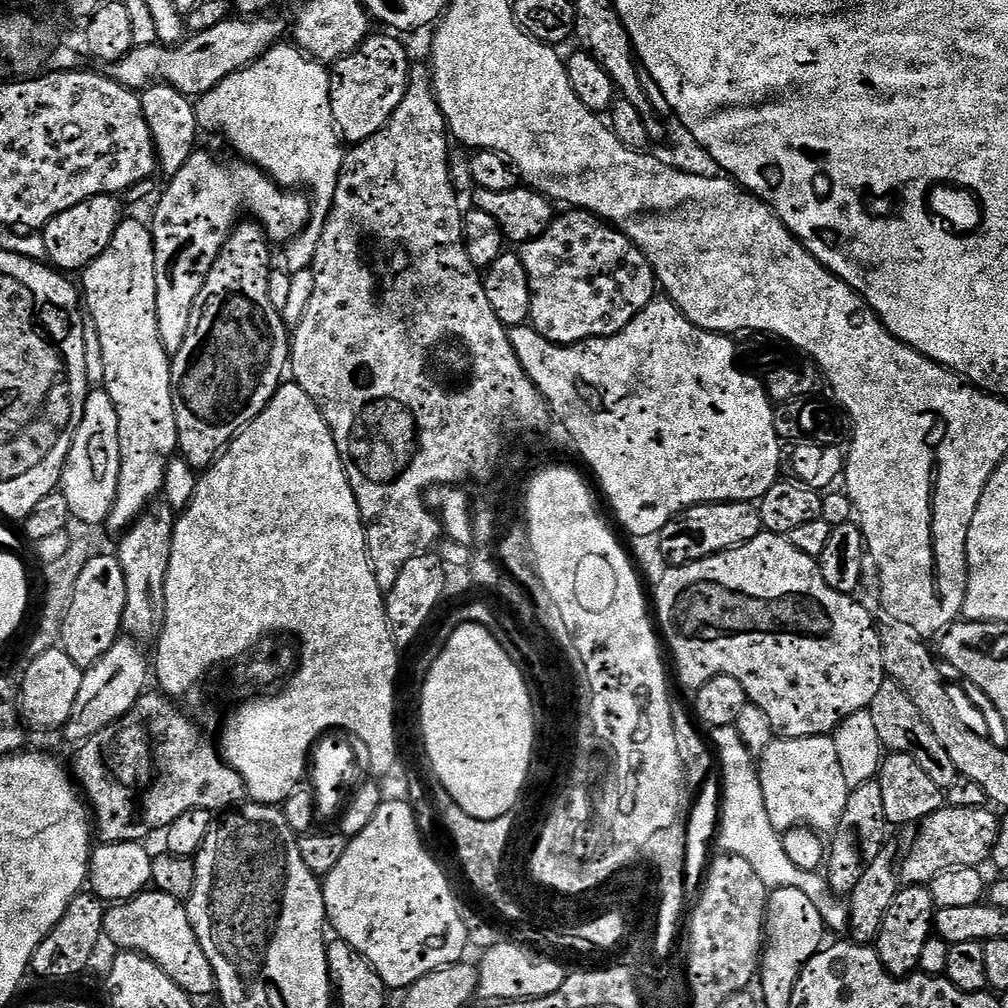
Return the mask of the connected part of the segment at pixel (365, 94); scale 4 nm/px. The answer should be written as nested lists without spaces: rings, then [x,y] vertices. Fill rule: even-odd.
[[[369,35],[356,51],[335,61],[330,68],[332,121],[336,123],[337,132],[352,146],[369,140],[386,126],[394,110],[398,110],[410,83],[407,50],[395,40],[395,35],[384,35],[388,36]]]

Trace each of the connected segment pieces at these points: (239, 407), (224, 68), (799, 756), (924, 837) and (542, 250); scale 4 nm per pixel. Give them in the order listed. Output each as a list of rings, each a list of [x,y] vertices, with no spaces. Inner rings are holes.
[[[255,222],[237,223],[232,230],[232,235],[224,243],[224,248],[220,252],[219,258],[214,262],[202,290],[192,307],[192,317],[190,318],[190,331],[186,342],[182,342],[182,350],[178,350],[172,357],[172,397],[174,398],[174,414],[176,415],[176,425],[178,426],[178,452],[182,459],[192,468],[197,470],[207,470],[216,463],[217,456],[236,439],[245,426],[254,422],[262,410],[274,398],[274,394],[280,388],[286,376],[286,369],[290,364],[290,328],[285,324],[281,309],[276,308],[270,302],[268,293],[268,247],[269,241],[266,239],[263,228]]]
[[[229,18],[210,30],[189,35],[182,44],[165,46],[159,42],[151,42],[145,48],[137,46],[130,54],[126,54],[126,58],[111,65],[110,75],[122,86],[133,90],[143,90],[149,84],[159,82],[169,84],[189,98],[205,96],[207,92],[214,90],[214,86],[218,86],[218,82],[250,67],[281,43],[283,22],[264,19],[268,18]]]
[[[831,735],[811,736],[810,738],[776,738],[769,748],[758,756],[758,771],[762,782],[762,798],[766,798],[766,814],[770,814],[770,822],[774,822],[776,831],[785,834],[792,828],[811,828],[817,834],[832,834],[835,832],[842,810],[846,810],[846,798],[850,791],[846,778],[842,775],[842,766],[838,763],[838,749],[834,747]]]
[[[947,806],[939,808],[932,816],[928,816],[920,821],[915,829],[916,837],[912,840],[912,849],[908,853],[903,853],[902,863],[898,868],[898,875],[905,885],[908,886],[928,886],[936,876],[941,876],[944,872],[949,872],[955,868],[980,868],[983,860],[987,861],[992,855],[996,839],[1000,834],[999,815],[995,816],[991,812],[991,807],[982,808],[949,808]]]
[[[564,210],[564,213],[553,219],[551,226],[538,238],[528,241],[519,249],[518,255],[522,266],[526,266],[526,274],[532,291],[532,305],[530,306],[530,324],[536,329],[542,338],[546,338],[552,344],[582,344],[586,340],[594,340],[601,336],[617,336],[635,316],[651,302],[658,292],[658,281],[655,272],[652,271],[650,262],[642,254],[640,247],[634,243],[626,233],[619,228],[612,227],[606,220],[601,220],[593,212],[583,210]]]

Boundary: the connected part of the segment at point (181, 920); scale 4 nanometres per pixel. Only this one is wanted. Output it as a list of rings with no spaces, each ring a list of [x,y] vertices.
[[[145,890],[133,900],[113,903],[104,913],[104,935],[107,943],[117,944],[117,949],[137,952],[153,960],[189,996],[199,998],[216,992],[214,966],[210,966],[210,958],[206,958],[206,950],[202,950],[202,942],[198,940],[198,934],[190,922],[187,907],[178,898],[157,890]]]

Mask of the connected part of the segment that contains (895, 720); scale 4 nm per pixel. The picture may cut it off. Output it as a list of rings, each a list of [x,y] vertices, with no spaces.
[[[885,678],[882,686],[878,686],[878,694],[874,694],[874,702],[866,711],[874,718],[881,749],[914,758],[914,762],[918,762],[918,766],[922,766],[922,770],[926,770],[928,777],[939,788],[947,790],[950,786],[954,786],[954,782],[961,776],[960,772],[954,766],[954,761],[950,759],[946,746],[942,746],[942,742],[938,742],[934,730],[930,730],[926,718],[922,718],[922,710],[918,710],[918,706],[914,706],[910,694],[906,694],[906,690],[902,690],[902,686],[897,680]]]

